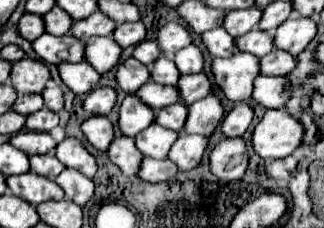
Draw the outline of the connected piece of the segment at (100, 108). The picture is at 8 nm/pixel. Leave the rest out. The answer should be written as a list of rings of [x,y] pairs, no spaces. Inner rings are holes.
[[[96,88],[84,100],[84,110],[90,114],[110,114],[116,104],[116,90],[114,88]]]

